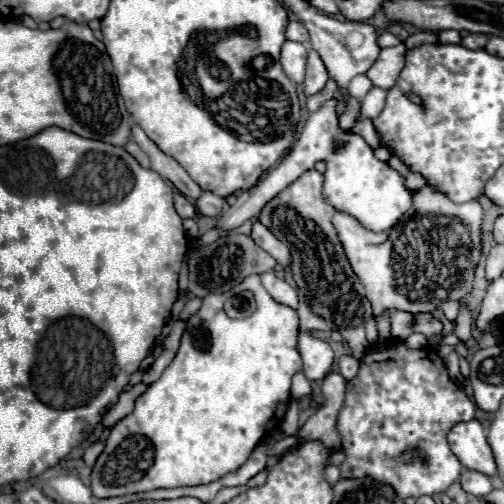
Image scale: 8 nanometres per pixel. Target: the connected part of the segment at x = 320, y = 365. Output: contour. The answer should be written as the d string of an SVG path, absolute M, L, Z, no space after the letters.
M309 332L299 334L299 352L303 358L303 374L313 380L323 380L333 364L333 350L325 340L311 336Z

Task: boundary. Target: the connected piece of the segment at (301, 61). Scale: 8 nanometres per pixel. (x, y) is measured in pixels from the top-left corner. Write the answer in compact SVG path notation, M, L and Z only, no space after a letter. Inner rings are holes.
M287 40L281 48L281 66L291 82L295 82L295 84L303 82L305 62L307 62L307 48L301 42Z

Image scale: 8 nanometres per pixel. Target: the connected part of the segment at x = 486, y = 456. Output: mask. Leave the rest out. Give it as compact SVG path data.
M479 420L455 424L451 428L447 440L449 440L451 452L459 458L459 462L465 468L485 472L487 476L497 474L495 456L493 456L493 450L485 438L485 432L483 432L483 426Z

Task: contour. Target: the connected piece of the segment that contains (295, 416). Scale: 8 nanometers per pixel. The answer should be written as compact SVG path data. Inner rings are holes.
M297 402L289 404L281 428L283 428L283 434L297 436L297 432L299 432L299 406L297 406Z

